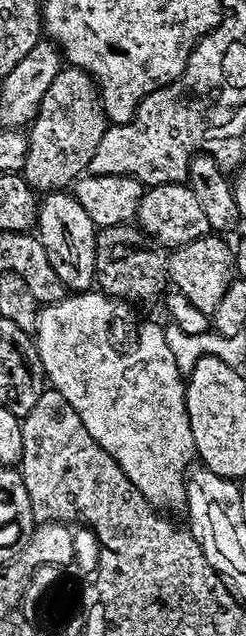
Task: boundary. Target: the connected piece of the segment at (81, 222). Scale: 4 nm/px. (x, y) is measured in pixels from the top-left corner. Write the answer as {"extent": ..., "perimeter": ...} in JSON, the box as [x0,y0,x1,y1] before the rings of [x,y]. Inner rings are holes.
{"extent":[36,190,96,293],"perimeter":[[[65,190],[51,191],[41,196],[38,205],[38,222],[36,234],[44,245],[44,253],[48,253],[48,261],[52,261],[52,269],[64,281],[67,292],[81,293],[91,290],[96,280],[96,237],[92,217],[84,213],[80,201],[76,201],[73,193]]]}

